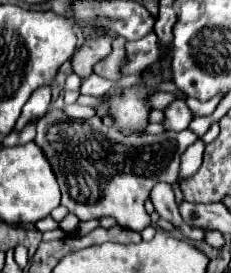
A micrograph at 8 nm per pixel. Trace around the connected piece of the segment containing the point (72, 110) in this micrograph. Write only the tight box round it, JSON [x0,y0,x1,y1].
[63,105,95,119]

